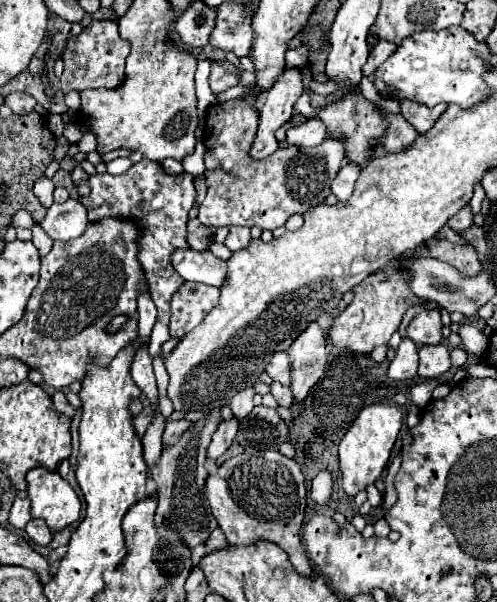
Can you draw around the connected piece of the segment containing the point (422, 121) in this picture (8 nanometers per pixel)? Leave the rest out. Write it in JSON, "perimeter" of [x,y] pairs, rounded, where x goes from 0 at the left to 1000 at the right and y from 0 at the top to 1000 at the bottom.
{"perimeter":[[[801,168],[809,178],[809,194],[841,218],[841,221],[857,221],[869,214],[869,208],[877,204],[877,198],[897,184],[897,174],[877,174],[877,178],[857,178],[849,171],[837,168]]]}

